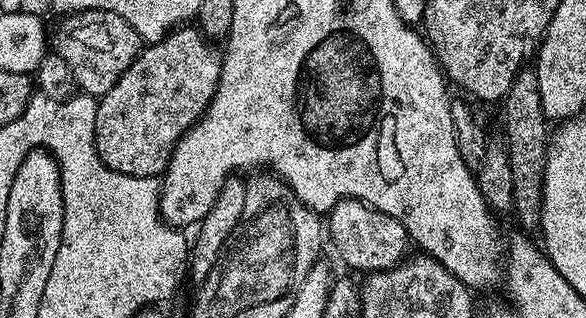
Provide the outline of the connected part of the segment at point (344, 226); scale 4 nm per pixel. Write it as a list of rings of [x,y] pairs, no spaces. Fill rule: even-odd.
[[[339,200],[326,216],[326,236],[332,239],[340,260],[353,273],[384,272],[405,259],[410,248],[408,231],[404,223],[384,216],[377,208],[371,208],[361,200]]]

